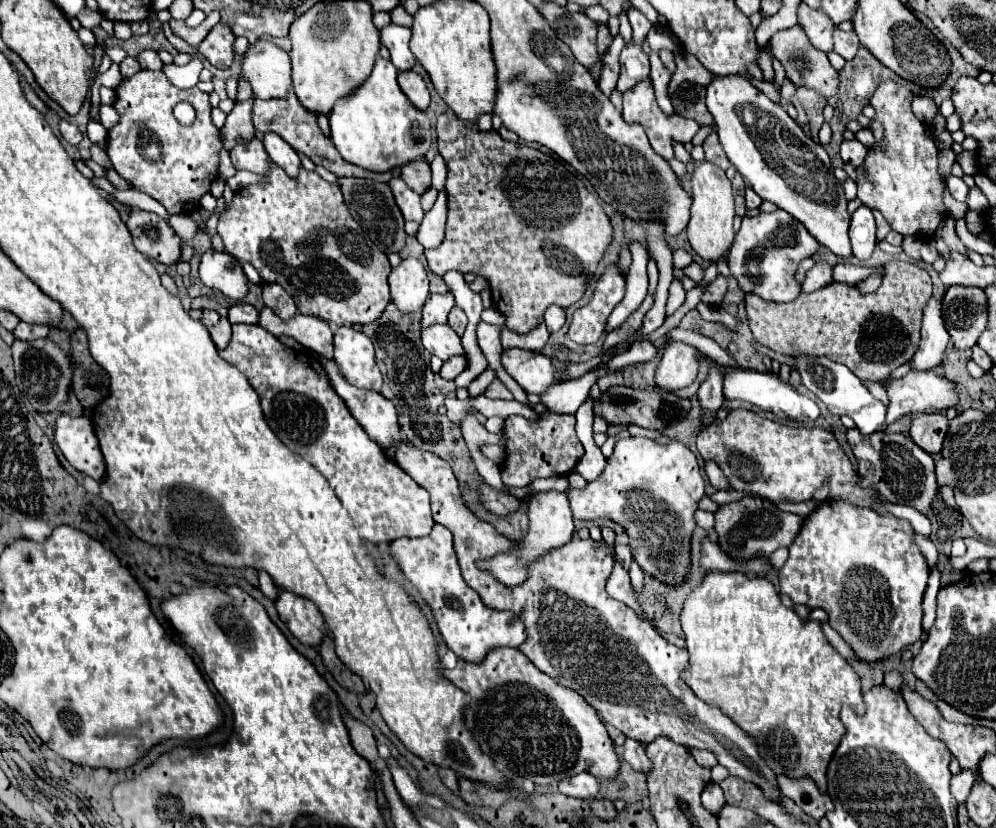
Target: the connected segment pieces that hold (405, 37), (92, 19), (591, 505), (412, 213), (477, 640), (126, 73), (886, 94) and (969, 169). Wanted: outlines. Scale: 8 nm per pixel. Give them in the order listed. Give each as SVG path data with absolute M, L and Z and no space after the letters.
M390 24L380 30L380 38L382 38L382 44L390 50L392 64L400 72L412 70L412 66L416 64L416 58L410 52L410 28Z
M88 8L88 10L82 10L82 12L78 14L78 20L80 20L80 24L82 24L84 28L94 28L94 26L98 26L98 22L100 22L100 12L92 12L90 8Z
M630 436L630 438L620 440L614 448L614 454L608 458L604 472L594 482L588 482L582 490L570 488L568 492L574 518L578 520L610 518L622 524L630 536L630 548L640 568L646 574L670 586L680 584L686 576L688 554L690 554L690 534L696 526L694 512L702 496L704 496L704 478L700 474L696 456L680 442L670 442L664 446L642 436Z
M398 176L398 178L392 178L390 188L392 188L392 192L394 192L396 204L398 204L398 208L402 210L404 218L406 218L406 220L416 220L416 222L420 222L422 216L424 216L424 210L422 210L422 206L420 206L420 198L422 198L422 196L420 196L418 192L414 192L412 188L408 188L408 184L406 184L400 176Z
M434 524L432 534L422 538L398 538L390 542L390 554L396 560L402 576L416 586L424 602L430 606L438 630L448 648L462 660L480 662L494 646L518 648L526 640L524 624L512 612L488 608L480 596L464 582L448 528Z
M127 56L124 61L121 62L121 75L123 77L130 77L140 71L141 67L136 58Z
M884 80L870 98L870 106L876 110L872 122L880 122L884 128L884 146L876 140L868 148L868 156L862 164L864 172L856 176L858 198L864 206L876 208L888 220L892 230L902 236L918 234L928 238L936 226L946 218L944 206L944 178L938 172L938 146L928 134L926 122L920 122L910 104L912 90L894 80Z
M963 151L956 156L956 162L960 164L965 175L974 176L980 167L978 166L978 159L975 152L972 151Z

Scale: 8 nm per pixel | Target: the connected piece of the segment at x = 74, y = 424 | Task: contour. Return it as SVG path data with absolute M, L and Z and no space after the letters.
M66 412L56 416L54 444L60 448L64 458L80 472L102 480L104 476L104 458L92 428L92 422L86 416L72 418Z

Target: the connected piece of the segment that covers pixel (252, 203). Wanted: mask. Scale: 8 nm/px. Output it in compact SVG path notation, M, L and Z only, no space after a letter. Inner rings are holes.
M272 162L270 168L268 168L268 172L264 174L266 182L250 184L250 186L242 188L240 192L234 194L234 198L232 198L232 202L230 202L230 208L228 208L228 210L220 216L220 220L218 220L218 234L220 234L222 240L224 240L226 252L232 254L232 256L234 256L236 260L240 260L240 262L250 262L250 264L258 270L258 274L260 274L260 278L262 278L264 282L276 282L276 284L280 284L280 286L294 298L294 302L296 302L296 306L298 306L298 310L300 310L302 314L318 316L318 318L328 320L328 322L334 322L334 324L338 324L338 326L340 326L340 324L370 324L370 322L378 320L380 314L384 312L386 304L390 302L388 272L392 270L392 266L390 266L386 254L366 236L366 232L360 228L360 224L352 218L352 214L348 212L348 208L346 208L346 204L344 204L344 200L342 200L342 196L340 196L340 188L338 188L336 182L326 182L324 178L318 176L318 172L310 172L310 170L306 170L304 166L300 168L298 174L300 174L298 178L290 178L286 172L282 172L282 168L280 168L278 164Z

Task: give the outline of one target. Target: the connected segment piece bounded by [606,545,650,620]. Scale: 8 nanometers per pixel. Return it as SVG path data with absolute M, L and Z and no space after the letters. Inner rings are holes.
M609 545L609 549L611 554L614 557L614 570L612 570L612 574L610 574L610 578L608 578L608 584L606 584L606 590L608 590L608 594L612 596L612 598L616 598L616 600L620 600L620 602L624 602L628 608L632 608L638 616L642 616L644 620L650 620L644 612L642 612L642 608L636 604L636 600L634 600L634 596L632 596L632 590L630 590L630 576L628 576L628 570L622 570L622 564L618 562L614 545Z

